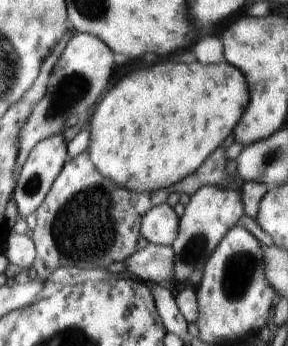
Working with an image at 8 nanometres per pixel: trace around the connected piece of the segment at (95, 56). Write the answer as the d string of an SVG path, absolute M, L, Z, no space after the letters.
M73 31L64 48L60 61L52 70L51 77L47 79L46 93L31 111L30 118L27 119L26 126L22 129L20 137L22 145L20 145L19 162L17 163L20 169L26 163L31 151L40 142L65 131L66 119L70 119L73 115L77 115L79 118L86 117L88 109L98 101L98 97L108 87L114 61L112 61L112 51L107 43L95 35Z

